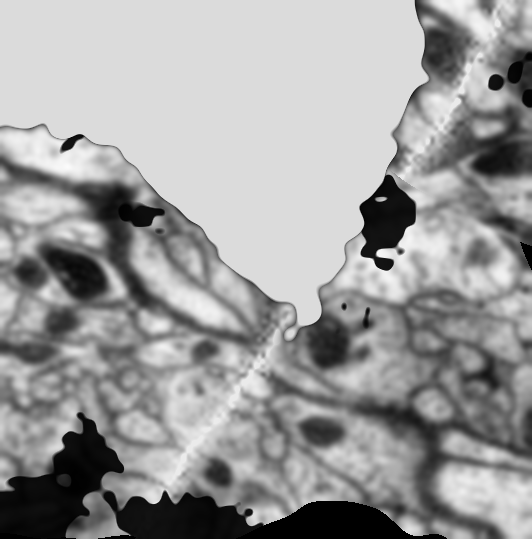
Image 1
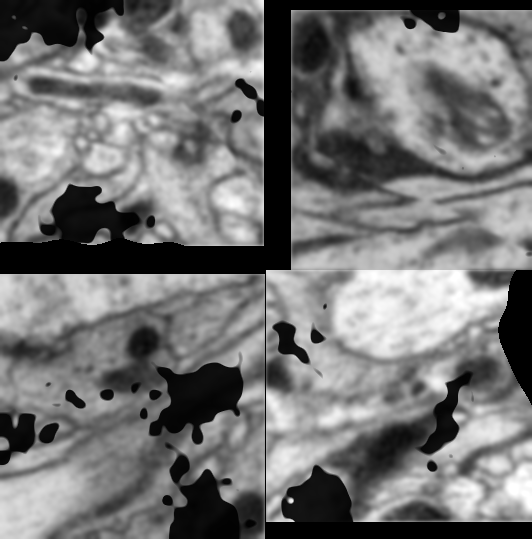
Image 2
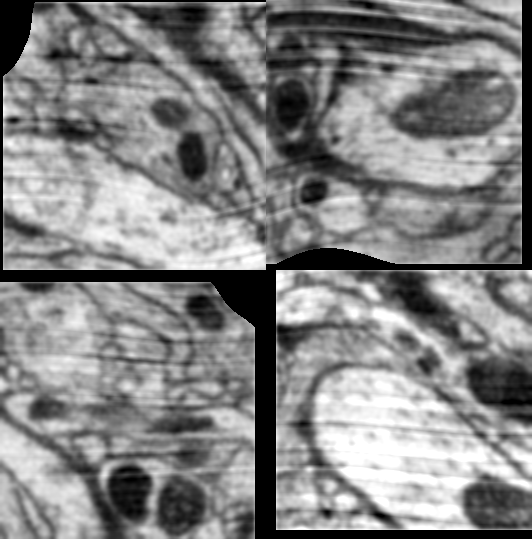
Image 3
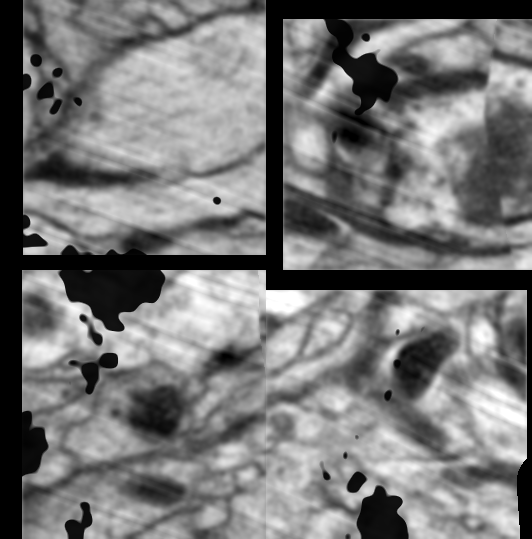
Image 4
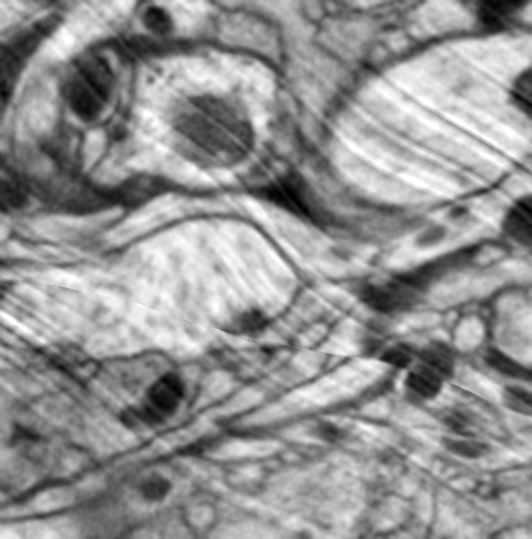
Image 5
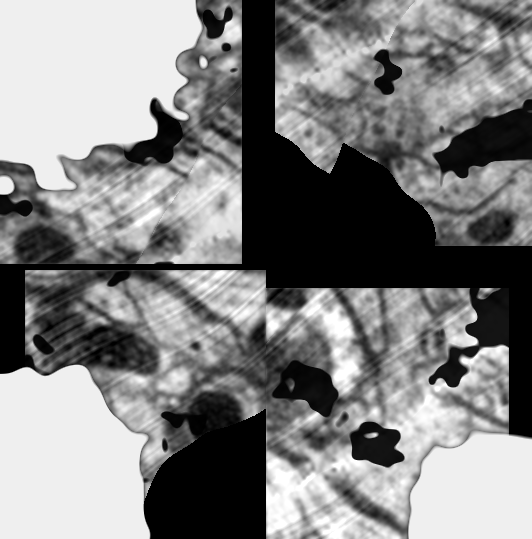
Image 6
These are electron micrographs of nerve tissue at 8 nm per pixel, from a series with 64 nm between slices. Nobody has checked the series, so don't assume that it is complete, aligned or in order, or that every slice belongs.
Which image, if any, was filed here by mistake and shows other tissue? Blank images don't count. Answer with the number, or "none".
none

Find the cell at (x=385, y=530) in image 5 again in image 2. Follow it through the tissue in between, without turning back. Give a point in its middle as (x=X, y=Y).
(x=105, y=160)

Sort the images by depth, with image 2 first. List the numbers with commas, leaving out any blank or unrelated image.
2, 3, 5, 1, 4, 6

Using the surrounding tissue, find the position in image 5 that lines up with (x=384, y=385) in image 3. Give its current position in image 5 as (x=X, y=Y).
(x=420, y=185)

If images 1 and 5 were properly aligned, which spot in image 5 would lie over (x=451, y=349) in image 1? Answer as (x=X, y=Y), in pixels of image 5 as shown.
(x=53, y=405)

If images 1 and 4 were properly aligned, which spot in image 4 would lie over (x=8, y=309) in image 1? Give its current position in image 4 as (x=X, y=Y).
(x=486, y=430)

